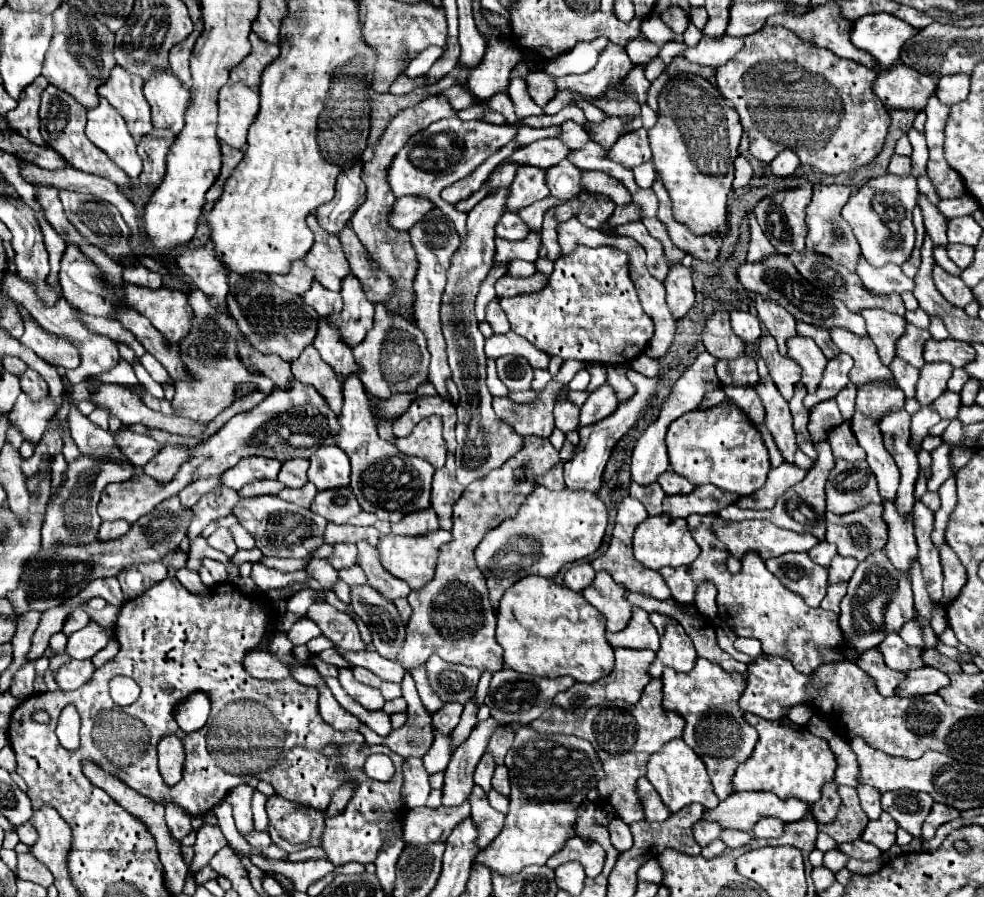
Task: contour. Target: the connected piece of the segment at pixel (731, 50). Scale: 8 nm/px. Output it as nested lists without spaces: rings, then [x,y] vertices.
[[[729,35],[721,37],[721,39],[713,39],[713,37],[703,37],[699,41],[697,47],[689,47],[685,51],[685,57],[693,63],[701,63],[701,65],[711,65],[711,67],[721,67],[725,65],[733,55],[737,55],[737,51],[741,51],[741,43],[743,39],[733,39]]]

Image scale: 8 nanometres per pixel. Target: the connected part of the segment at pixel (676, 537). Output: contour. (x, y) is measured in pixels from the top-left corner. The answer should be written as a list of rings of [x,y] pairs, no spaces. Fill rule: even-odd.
[[[663,513],[657,517],[647,517],[643,523],[637,525],[635,539],[633,539],[633,551],[635,551],[635,559],[639,563],[643,563],[647,569],[659,571],[665,565],[671,565],[671,567],[691,565],[699,555],[699,545],[691,539],[685,519],[673,521],[669,515]]]

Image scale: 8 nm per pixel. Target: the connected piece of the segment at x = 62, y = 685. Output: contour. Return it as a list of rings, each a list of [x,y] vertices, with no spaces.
[[[72,659],[59,669],[59,673],[55,675],[55,681],[61,691],[73,691],[73,689],[79,689],[81,685],[85,685],[91,679],[93,671],[95,671],[95,667],[91,660]]]

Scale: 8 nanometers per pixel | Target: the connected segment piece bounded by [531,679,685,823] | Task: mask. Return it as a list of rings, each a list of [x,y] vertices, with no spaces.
[[[651,679],[637,703],[625,703],[625,701],[601,703],[591,707],[585,717],[577,717],[573,713],[567,713],[551,705],[539,719],[531,723],[531,727],[541,733],[565,733],[565,735],[577,735],[581,739],[587,739],[595,747],[607,773],[607,777],[601,779],[601,783],[597,785],[601,793],[601,803],[613,805],[617,817],[621,817],[625,823],[643,821],[645,815],[643,815],[641,801],[637,799],[639,795],[635,783],[639,777],[647,773],[645,767],[649,757],[655,751],[659,751],[661,745],[665,745],[667,741],[681,737],[685,727],[683,717],[675,711],[663,709],[661,699],[663,699],[663,681]]]

